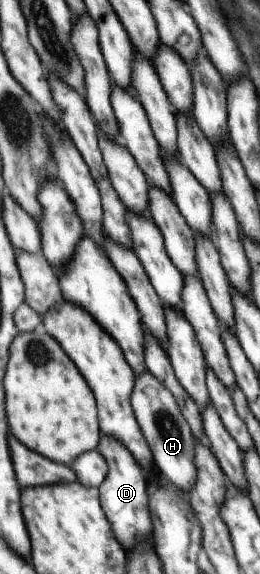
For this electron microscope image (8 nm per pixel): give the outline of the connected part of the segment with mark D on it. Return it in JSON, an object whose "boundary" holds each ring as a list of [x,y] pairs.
{"boundary":[[[105,435],[100,438],[98,450],[108,465],[108,474],[104,478],[104,482],[97,487],[100,505],[112,525],[113,534],[117,534],[117,542],[121,542],[121,546],[125,546],[125,550],[129,550],[135,544],[135,540],[147,538],[153,528],[152,519],[149,522],[149,512],[147,512],[148,478],[143,474],[140,463],[118,440]]]}

